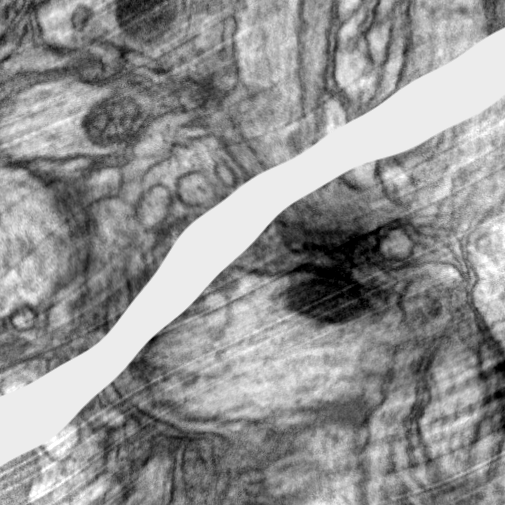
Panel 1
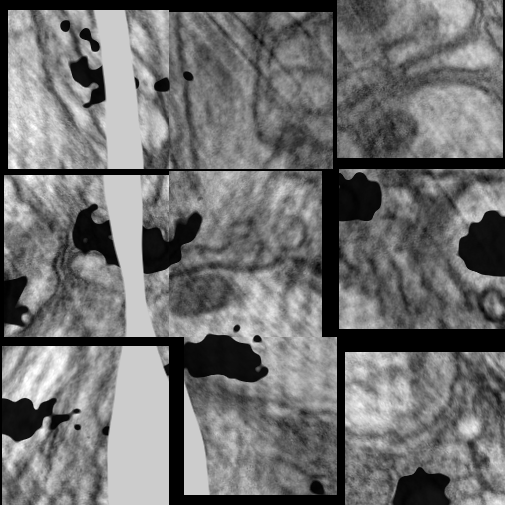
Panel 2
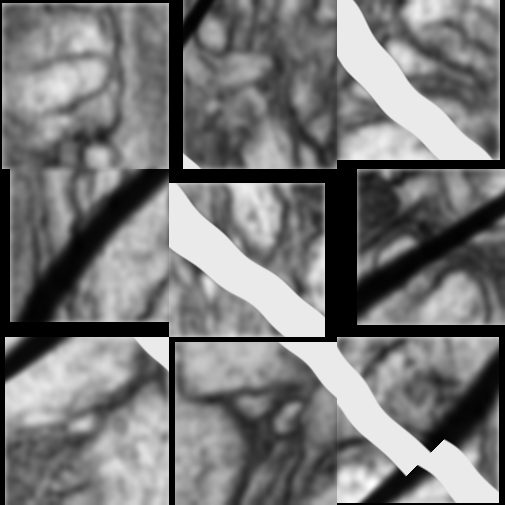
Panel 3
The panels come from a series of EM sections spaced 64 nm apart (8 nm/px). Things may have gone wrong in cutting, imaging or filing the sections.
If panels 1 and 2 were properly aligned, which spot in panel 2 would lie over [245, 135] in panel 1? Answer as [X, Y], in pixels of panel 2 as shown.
[239, 178]

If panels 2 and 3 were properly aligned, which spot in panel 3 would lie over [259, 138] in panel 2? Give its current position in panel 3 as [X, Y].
[120, 120]

